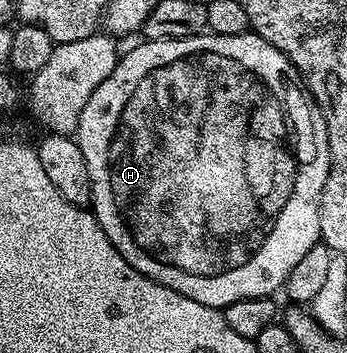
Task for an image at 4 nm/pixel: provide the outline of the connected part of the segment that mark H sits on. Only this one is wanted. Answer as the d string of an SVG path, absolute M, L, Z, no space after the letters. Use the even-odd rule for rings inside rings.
M204 31L198 37L186 37L185 39L173 39L172 41L144 40L142 44L133 46L128 53L126 50L120 56L119 61L115 64L115 69L109 75L109 79L105 79L105 83L101 83L101 87L97 87L97 91L93 91L93 95L89 95L89 103L85 103L85 111L81 111L77 140L81 147L81 155L85 155L85 167L89 167L89 179L91 180L90 208L94 212L96 221L105 231L105 235L109 235L113 247L117 247L120 255L134 269L141 271L151 281L161 283L197 303L205 303L205 307L213 307L222 311L227 308L229 303L237 303L241 299L257 299L258 297L269 297L278 294L283 288L285 279L289 279L289 271L293 271L296 263L309 252L309 247L320 244L321 241L319 235L319 200L321 199L321 191L325 187L325 179L329 175L329 143L327 142L325 119L323 113L319 110L319 104L307 92L291 60L281 51L277 51L277 47L273 47L273 43L261 39L253 31L241 35L217 35L210 31Z

